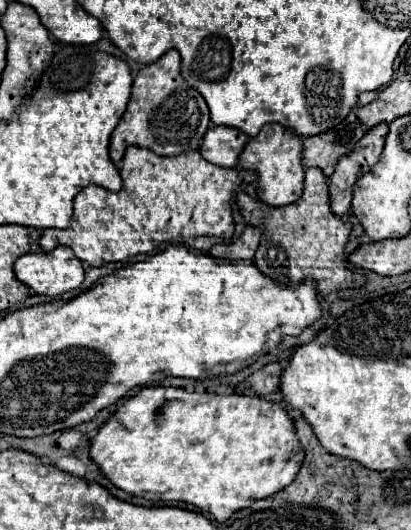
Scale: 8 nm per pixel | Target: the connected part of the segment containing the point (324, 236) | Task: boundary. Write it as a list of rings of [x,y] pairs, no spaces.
[[[321,169],[305,171],[303,195],[291,205],[269,207],[251,199],[247,193],[237,195],[237,205],[245,223],[263,231],[253,263],[273,281],[295,285],[305,279],[313,279],[317,283],[319,297],[327,297],[331,291],[345,291],[363,285],[363,277],[345,265],[343,249],[351,235],[351,223],[341,221],[337,215],[333,217],[329,207],[327,177],[321,173]]]

